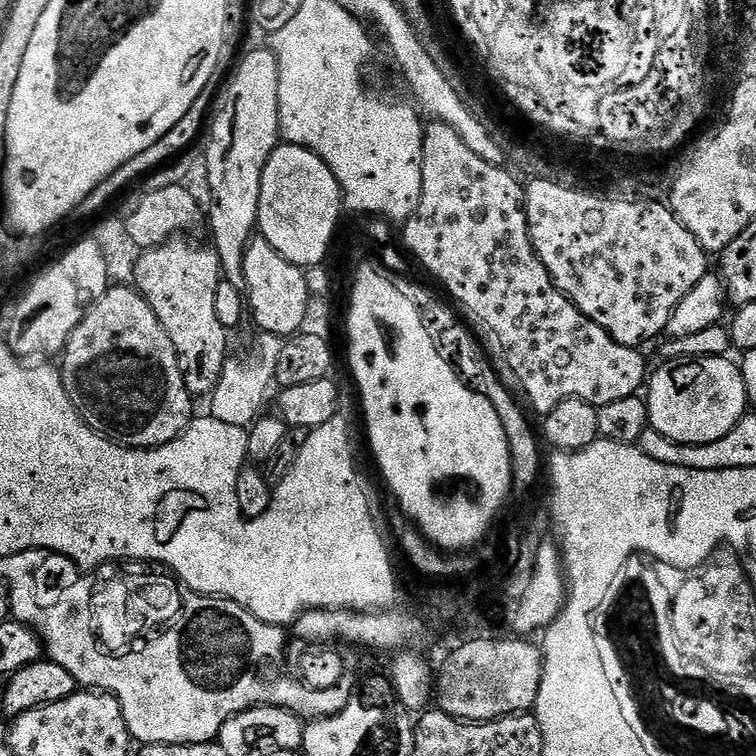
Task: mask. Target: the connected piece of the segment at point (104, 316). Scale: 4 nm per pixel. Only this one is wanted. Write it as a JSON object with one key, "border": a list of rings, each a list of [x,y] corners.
{"border":[[[109,287],[84,313],[74,334],[70,334],[60,362],[58,371],[64,380],[64,389],[81,418],[95,432],[103,433],[126,448],[160,448],[177,440],[194,419],[194,397],[186,390],[186,382],[182,382],[174,342],[170,342],[170,334],[162,330],[162,322],[158,322],[154,310],[150,310],[135,287]]]}

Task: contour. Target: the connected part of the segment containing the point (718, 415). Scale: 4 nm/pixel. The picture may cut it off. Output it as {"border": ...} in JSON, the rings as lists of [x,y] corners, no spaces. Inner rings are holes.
{"border":[[[728,356],[663,361],[646,384],[650,427],[676,444],[709,444],[730,434],[750,407],[739,363],[730,361]]]}

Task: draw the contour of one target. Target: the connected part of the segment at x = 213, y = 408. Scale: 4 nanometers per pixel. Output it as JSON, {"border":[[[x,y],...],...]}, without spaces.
{"border":[[[259,333],[257,337],[252,354],[244,358],[234,356],[228,360],[222,378],[209,399],[209,415],[226,425],[242,429],[251,427],[261,417],[268,388],[273,385],[283,339],[268,333]]]}

